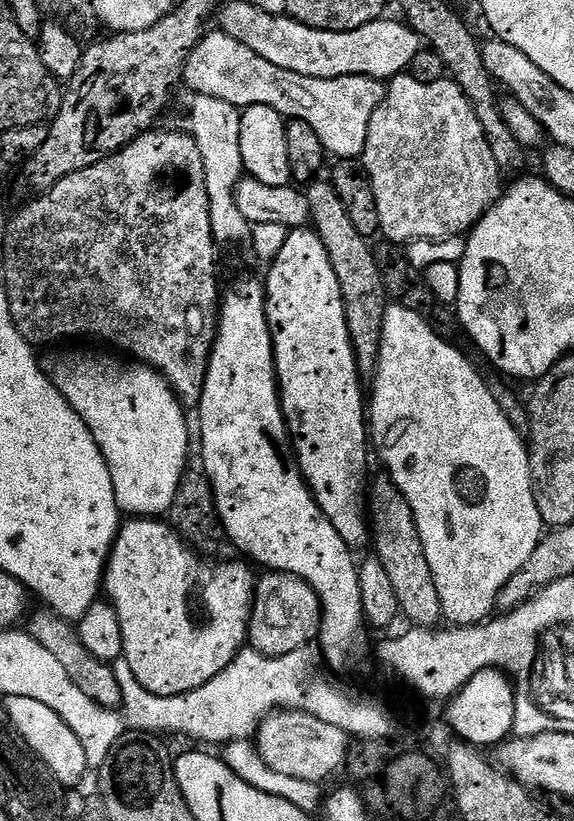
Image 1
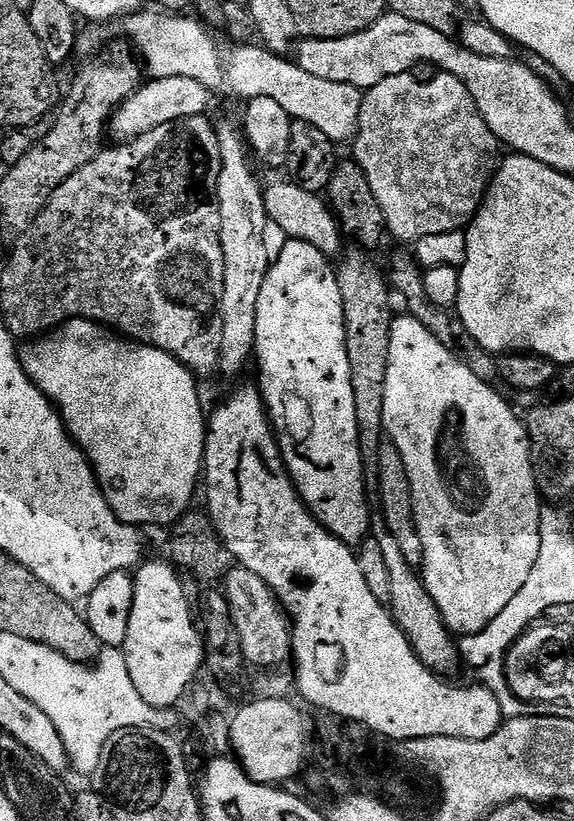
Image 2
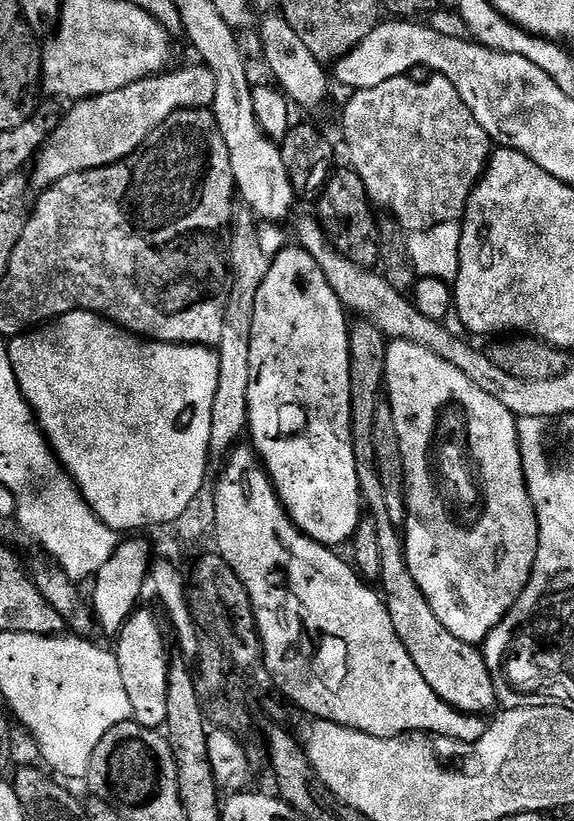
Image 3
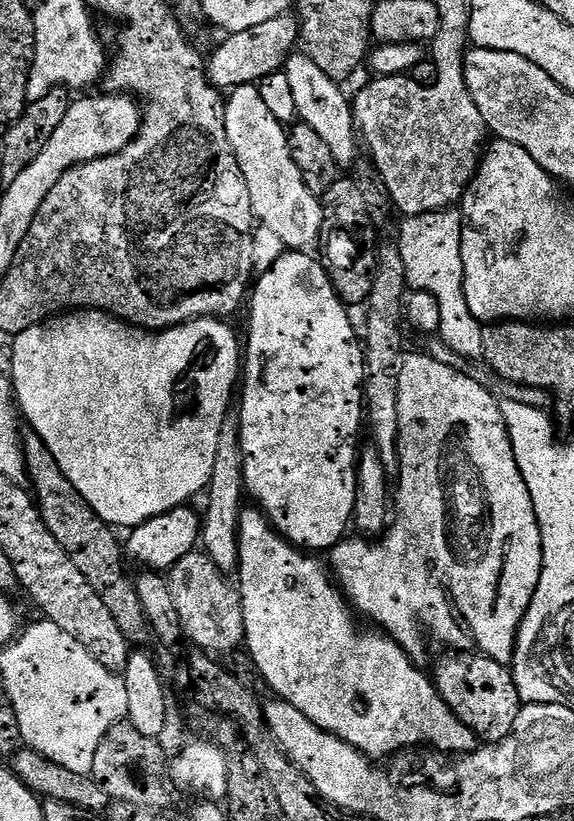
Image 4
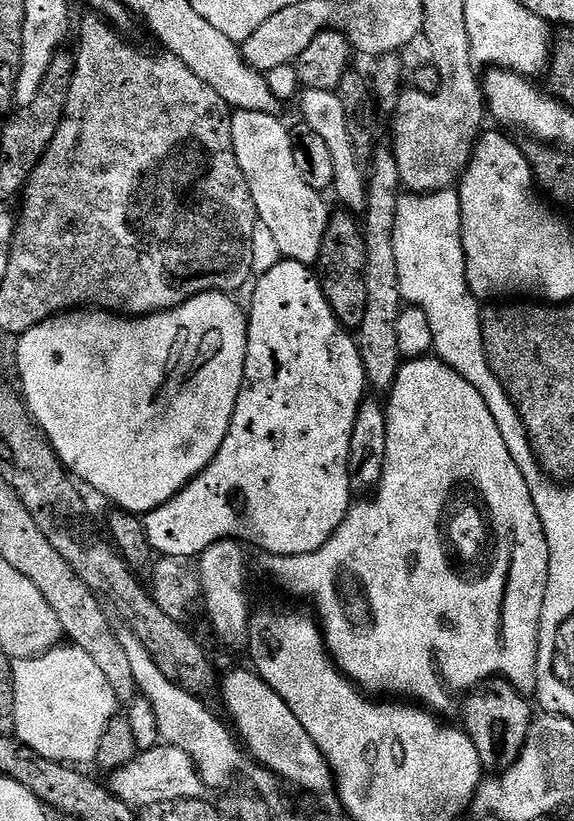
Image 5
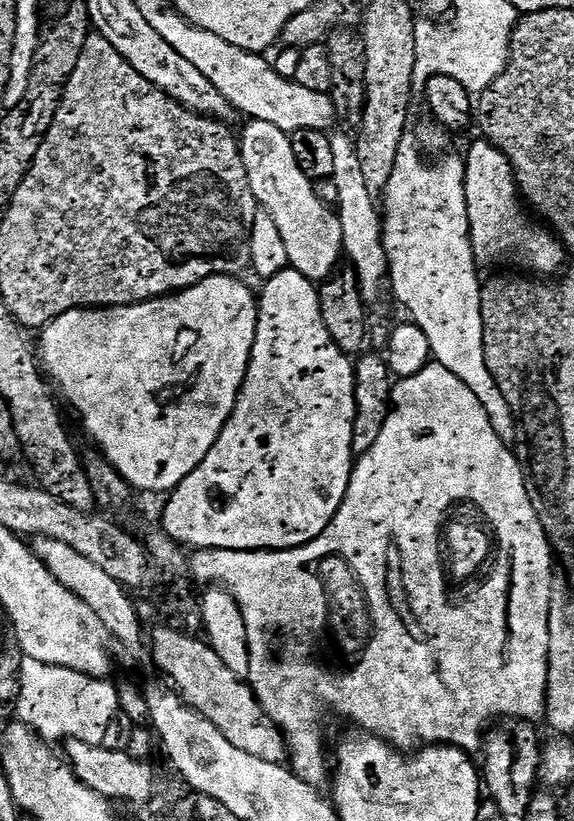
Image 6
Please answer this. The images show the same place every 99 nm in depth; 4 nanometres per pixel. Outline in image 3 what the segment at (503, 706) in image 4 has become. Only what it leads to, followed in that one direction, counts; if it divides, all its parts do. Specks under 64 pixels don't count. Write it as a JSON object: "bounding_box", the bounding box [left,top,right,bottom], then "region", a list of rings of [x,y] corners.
{"bounding_box":[348,319,498,717],"region":[[[361,319],[359,323],[348,334],[352,445],[362,500],[367,511],[368,508],[372,511],[370,519],[377,526],[382,559],[379,583],[390,622],[394,622],[398,638],[402,638],[410,658],[414,658],[414,666],[418,666],[418,674],[426,678],[430,690],[434,690],[434,694],[438,694],[438,698],[442,698],[451,708],[471,716],[483,717],[488,714],[484,712],[495,713],[498,708],[496,687],[484,661],[484,653],[477,645],[462,642],[462,638],[454,638],[454,634],[450,634],[450,630],[438,622],[438,614],[434,614],[426,594],[422,594],[418,582],[414,582],[414,574],[410,574],[401,529],[390,518],[390,510],[386,510],[386,494],[382,490],[382,478],[378,478],[378,454],[374,448],[374,418],[378,415],[378,406],[386,392],[384,375],[390,340],[368,319]]]}

